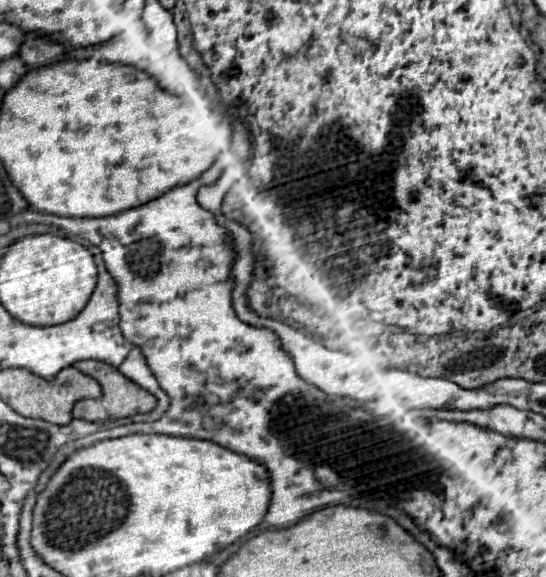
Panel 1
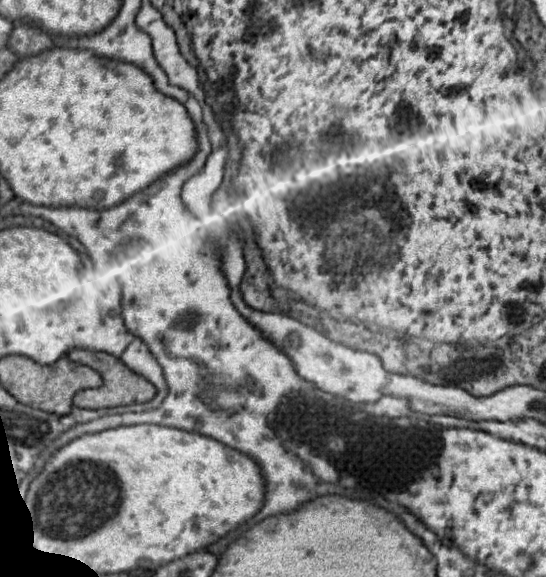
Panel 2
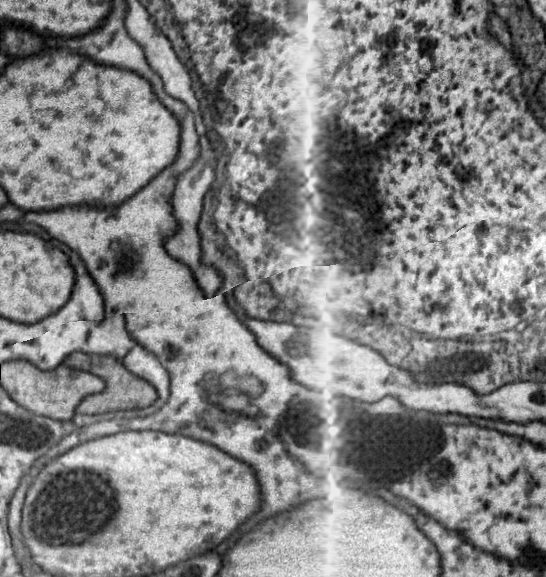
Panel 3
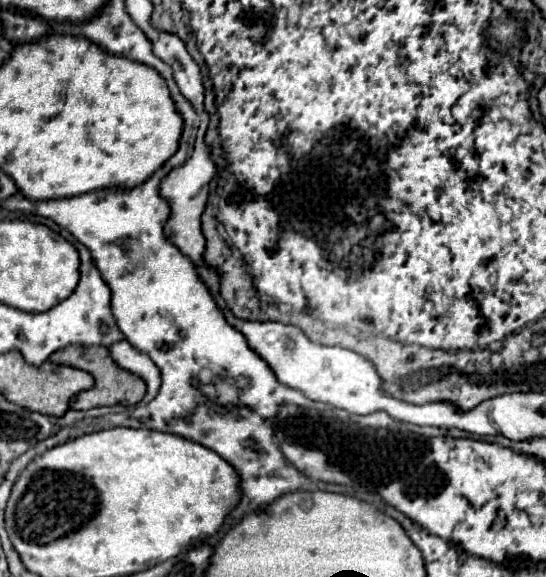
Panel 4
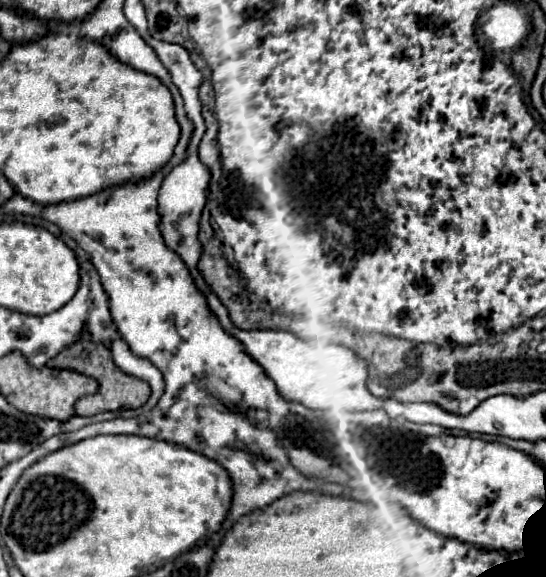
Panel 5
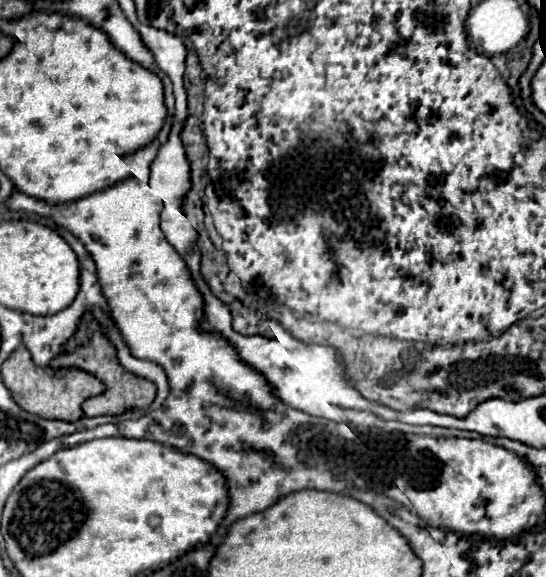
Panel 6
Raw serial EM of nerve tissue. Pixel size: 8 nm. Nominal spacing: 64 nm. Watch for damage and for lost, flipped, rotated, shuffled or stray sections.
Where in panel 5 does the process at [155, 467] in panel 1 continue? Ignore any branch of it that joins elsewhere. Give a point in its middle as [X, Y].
[99, 513]

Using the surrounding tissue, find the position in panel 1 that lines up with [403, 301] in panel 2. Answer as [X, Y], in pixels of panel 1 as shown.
[392, 298]

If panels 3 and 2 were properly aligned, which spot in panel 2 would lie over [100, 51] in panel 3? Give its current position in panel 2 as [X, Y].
[106, 43]

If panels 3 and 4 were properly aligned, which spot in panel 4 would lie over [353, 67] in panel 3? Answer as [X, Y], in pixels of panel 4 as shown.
[362, 69]

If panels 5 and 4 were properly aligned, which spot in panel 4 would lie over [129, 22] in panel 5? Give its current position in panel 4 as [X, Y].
[127, 16]

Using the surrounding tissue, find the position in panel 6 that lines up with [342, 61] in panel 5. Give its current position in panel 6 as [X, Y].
[337, 58]

